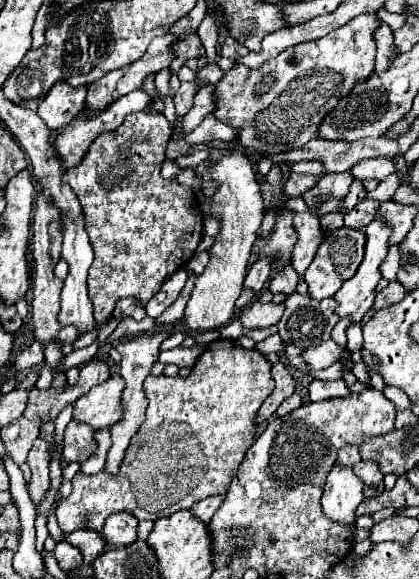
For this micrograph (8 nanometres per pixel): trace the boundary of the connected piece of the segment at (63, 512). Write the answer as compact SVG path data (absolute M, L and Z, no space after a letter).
M234 340L212 342L188 378L180 376L148 376L144 380L144 392L148 398L146 420L138 434L132 436L126 456L120 464L120 472L110 476L106 472L86 476L78 472L72 480L72 494L62 498L56 506L56 518L62 532L74 532L80 528L102 530L104 520L114 512L130 512L138 520L160 520L172 516L178 510L190 508L194 502L226 494L230 480L240 466L244 452L250 448L256 436L254 416L260 404L272 394L274 378L270 374L270 362L258 350L246 350Z

